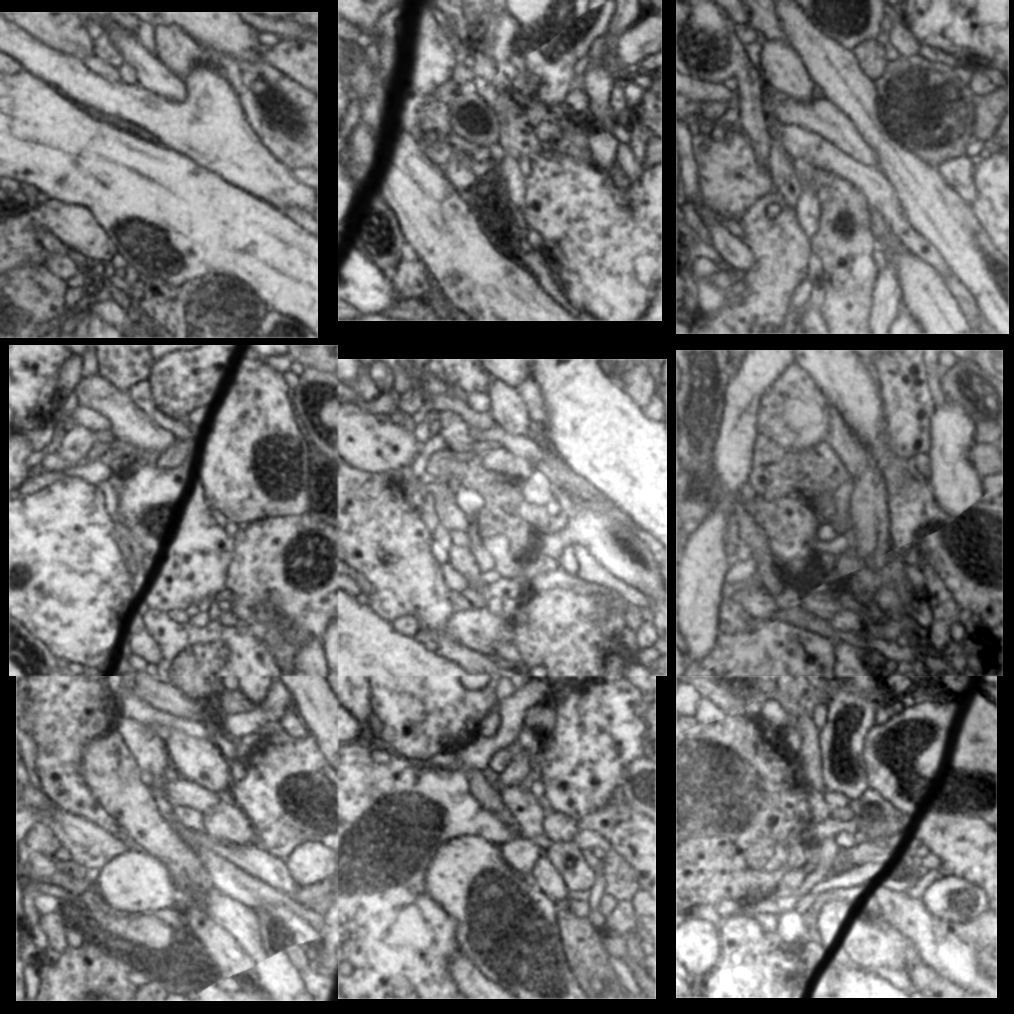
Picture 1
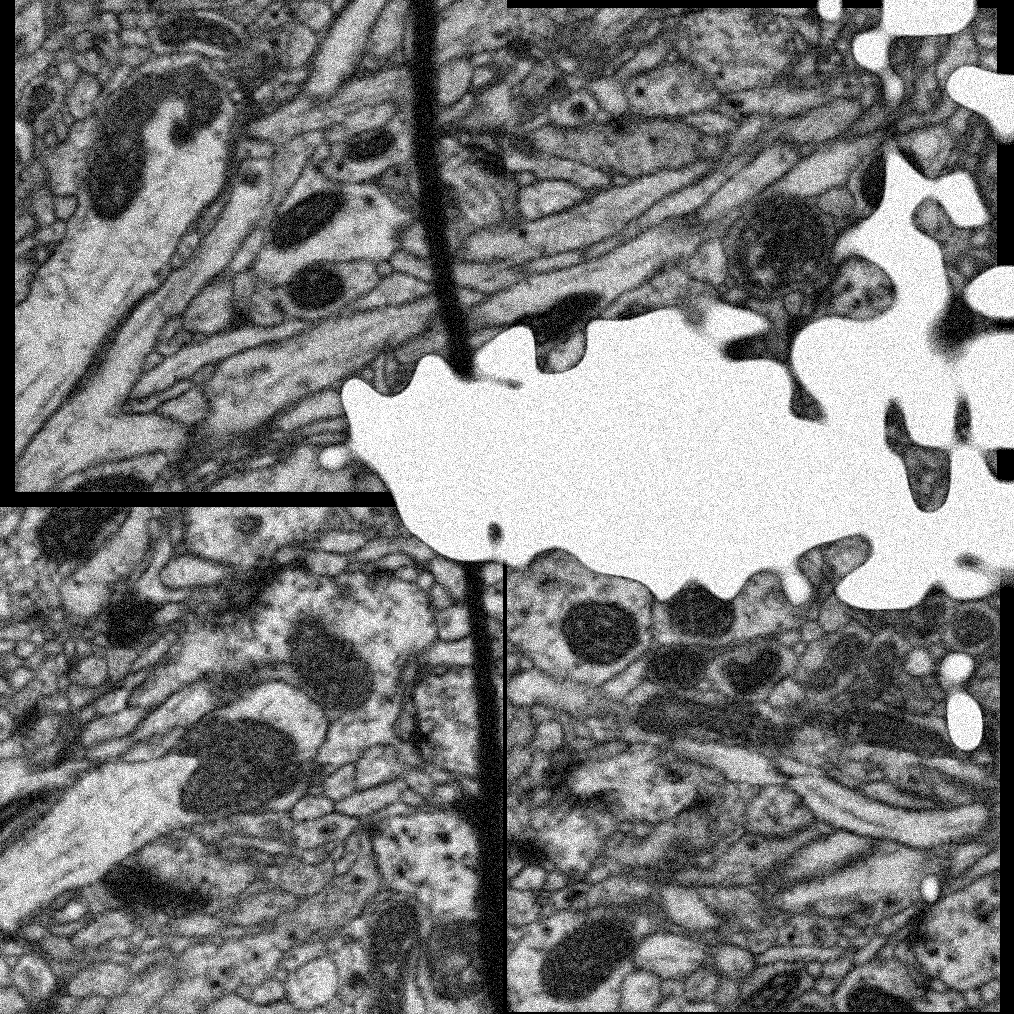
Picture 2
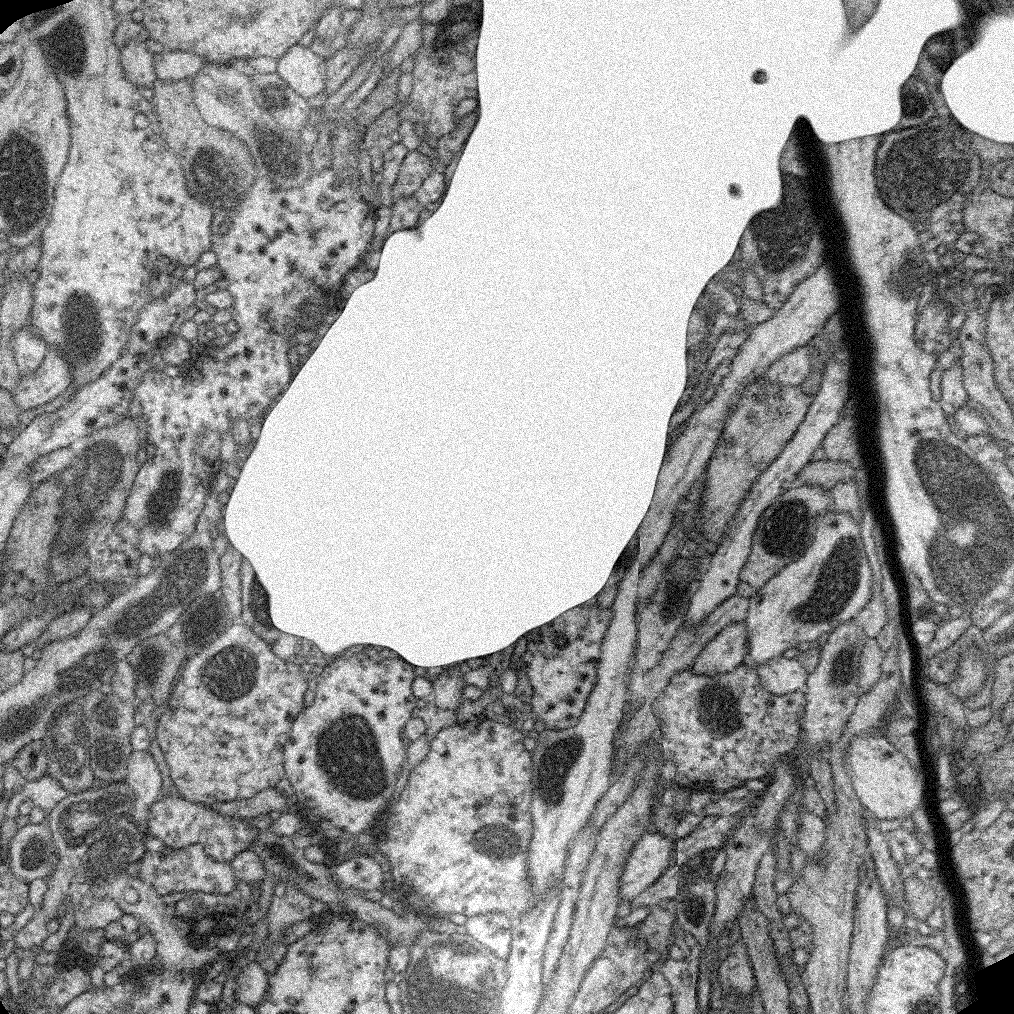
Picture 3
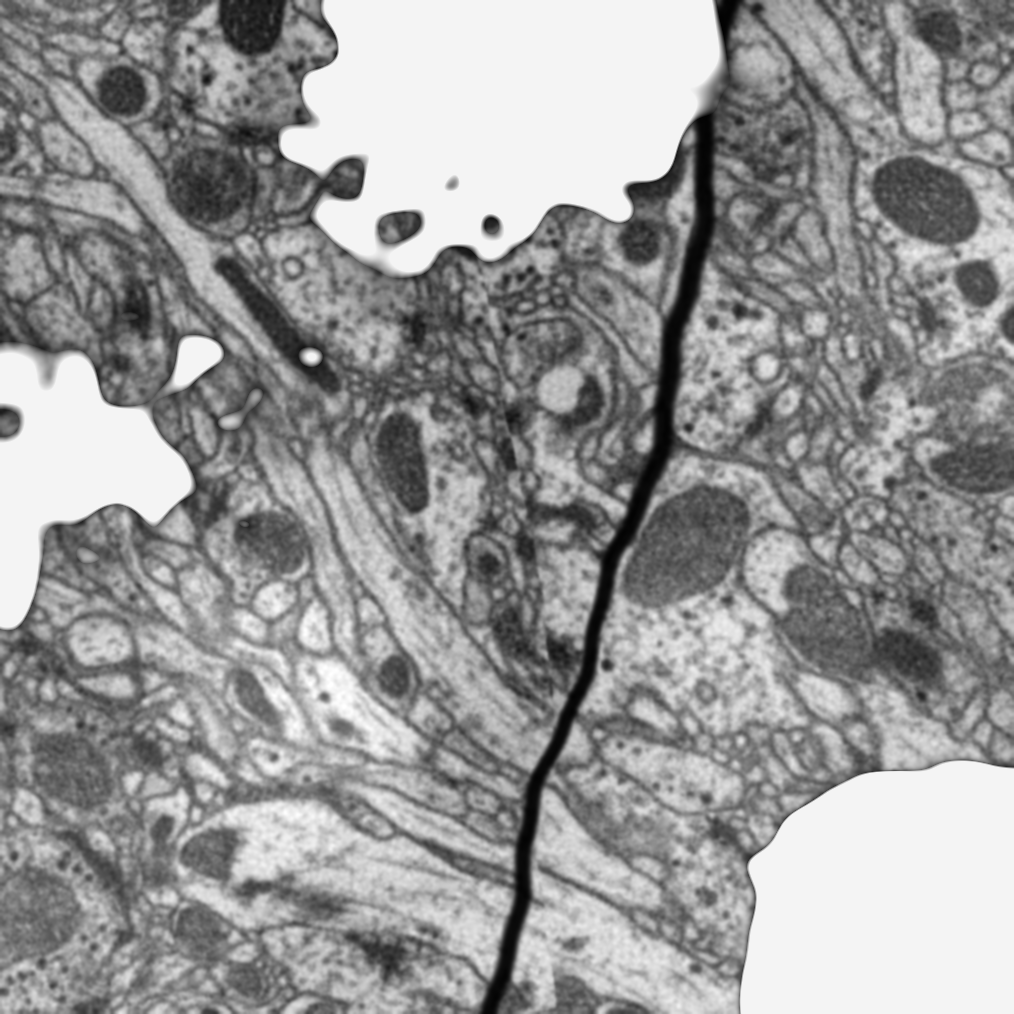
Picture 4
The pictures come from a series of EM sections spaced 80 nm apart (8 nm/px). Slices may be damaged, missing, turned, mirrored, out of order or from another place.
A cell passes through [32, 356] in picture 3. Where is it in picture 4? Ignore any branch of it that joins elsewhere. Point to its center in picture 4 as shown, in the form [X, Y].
[993, 147]

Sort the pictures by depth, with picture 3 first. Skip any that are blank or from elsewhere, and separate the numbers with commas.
3, 2, 1, 4

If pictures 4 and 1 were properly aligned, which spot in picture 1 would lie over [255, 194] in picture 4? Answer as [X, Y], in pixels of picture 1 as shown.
[972, 120]

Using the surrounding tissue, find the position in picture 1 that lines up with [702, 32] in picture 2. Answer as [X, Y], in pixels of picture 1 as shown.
[719, 215]

